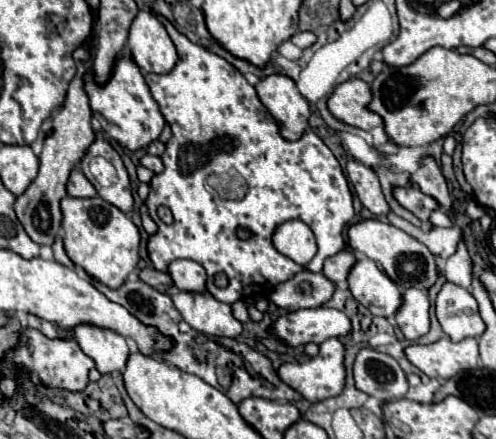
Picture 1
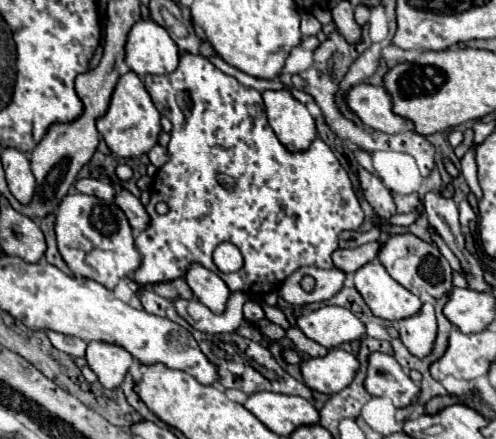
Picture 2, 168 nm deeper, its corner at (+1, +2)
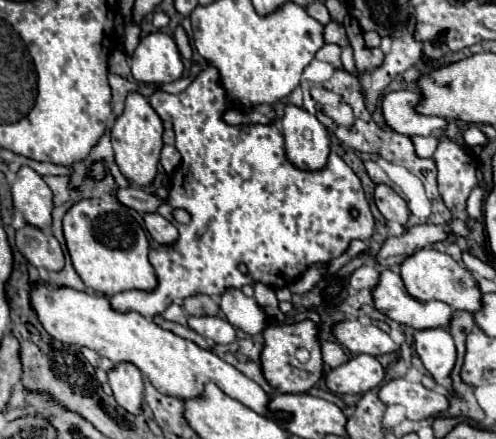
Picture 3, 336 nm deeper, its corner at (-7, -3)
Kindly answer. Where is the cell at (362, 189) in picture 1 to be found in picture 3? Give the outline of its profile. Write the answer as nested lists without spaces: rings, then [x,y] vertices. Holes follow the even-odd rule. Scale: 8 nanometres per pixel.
[[[376,185],[376,191],[374,191],[374,201],[380,209],[380,213],[388,219],[388,221],[396,221],[400,225],[406,223],[410,211],[408,211],[408,205],[406,201],[388,185]]]

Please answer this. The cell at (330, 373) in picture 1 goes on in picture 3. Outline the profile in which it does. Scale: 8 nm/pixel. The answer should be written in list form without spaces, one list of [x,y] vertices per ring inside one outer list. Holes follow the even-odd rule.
[[[354,355],[344,365],[330,369],[324,377],[326,387],[336,395],[360,395],[374,389],[384,379],[384,367],[372,355]]]

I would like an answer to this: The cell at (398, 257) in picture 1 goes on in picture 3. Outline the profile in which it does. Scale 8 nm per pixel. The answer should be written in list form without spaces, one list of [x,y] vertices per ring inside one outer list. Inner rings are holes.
[[[424,247],[416,251],[412,257],[408,257],[400,265],[400,277],[406,285],[406,291],[420,301],[438,299],[438,301],[448,303],[454,311],[456,309],[464,309],[464,311],[480,309],[480,291],[478,291],[478,283],[474,275],[466,267],[462,267],[458,261],[454,261],[450,255],[440,253],[432,247]]]

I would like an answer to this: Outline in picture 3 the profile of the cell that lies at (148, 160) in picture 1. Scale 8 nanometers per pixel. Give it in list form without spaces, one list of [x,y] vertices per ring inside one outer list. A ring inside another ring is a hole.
[[[164,145],[162,149],[162,157],[160,157],[160,165],[164,167],[166,173],[172,173],[180,163],[180,153],[176,151],[176,147],[172,145]]]

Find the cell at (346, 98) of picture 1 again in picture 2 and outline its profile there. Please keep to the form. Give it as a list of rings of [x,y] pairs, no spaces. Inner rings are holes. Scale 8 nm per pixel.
[[[358,84],[348,92],[348,106],[360,116],[360,120],[380,132],[396,134],[410,126],[410,122],[392,112],[392,98],[384,92],[384,86]]]

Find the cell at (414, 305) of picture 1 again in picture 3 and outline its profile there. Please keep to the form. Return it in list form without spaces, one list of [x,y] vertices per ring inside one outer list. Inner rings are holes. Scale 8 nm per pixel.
[[[422,329],[414,331],[414,345],[420,361],[428,369],[428,373],[436,379],[440,387],[452,393],[450,387],[450,371],[456,361],[456,347],[448,329]]]

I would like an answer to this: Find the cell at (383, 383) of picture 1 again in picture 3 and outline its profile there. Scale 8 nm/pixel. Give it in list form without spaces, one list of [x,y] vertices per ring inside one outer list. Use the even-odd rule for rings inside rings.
[[[392,379],[380,387],[380,401],[386,405],[400,403],[406,407],[406,417],[412,421],[436,417],[448,407],[448,397],[440,391],[426,389],[422,383]]]

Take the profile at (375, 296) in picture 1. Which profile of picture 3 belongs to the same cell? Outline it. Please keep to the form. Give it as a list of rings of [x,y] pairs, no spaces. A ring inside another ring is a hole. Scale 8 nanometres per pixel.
[[[390,269],[380,273],[378,285],[372,289],[374,307],[396,323],[412,329],[432,329],[448,327],[452,317],[452,307],[442,301],[418,301],[412,297],[402,277]]]

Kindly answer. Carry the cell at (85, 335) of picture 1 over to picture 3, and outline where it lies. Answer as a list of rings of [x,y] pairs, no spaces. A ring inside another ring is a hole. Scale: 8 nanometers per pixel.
[[[118,363],[108,371],[108,383],[112,387],[114,399],[120,407],[130,413],[140,413],[142,409],[142,373],[132,363]]]

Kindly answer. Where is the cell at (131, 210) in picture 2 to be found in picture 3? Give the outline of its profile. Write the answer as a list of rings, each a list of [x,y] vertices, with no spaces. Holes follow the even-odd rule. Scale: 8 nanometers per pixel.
[[[146,213],[142,215],[144,217],[144,223],[146,223],[146,229],[148,233],[152,235],[152,239],[156,243],[162,243],[162,245],[170,245],[172,241],[176,241],[178,233],[176,233],[176,227],[166,221],[160,213]]]

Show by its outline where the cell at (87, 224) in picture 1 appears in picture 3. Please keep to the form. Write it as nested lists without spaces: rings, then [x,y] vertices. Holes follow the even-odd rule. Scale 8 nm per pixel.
[[[82,199],[74,203],[64,215],[64,239],[72,265],[88,289],[112,297],[128,289],[150,291],[156,287],[156,275],[148,261],[148,237],[118,201]]]

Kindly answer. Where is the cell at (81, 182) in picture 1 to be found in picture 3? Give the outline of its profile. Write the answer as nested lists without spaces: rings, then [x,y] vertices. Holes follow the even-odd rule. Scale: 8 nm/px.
[[[140,187],[116,189],[116,199],[118,199],[122,205],[126,205],[126,207],[138,211],[138,213],[156,211],[156,207],[162,203],[162,199],[158,199],[158,197],[154,197],[154,195],[146,193],[146,191],[142,191]]]

